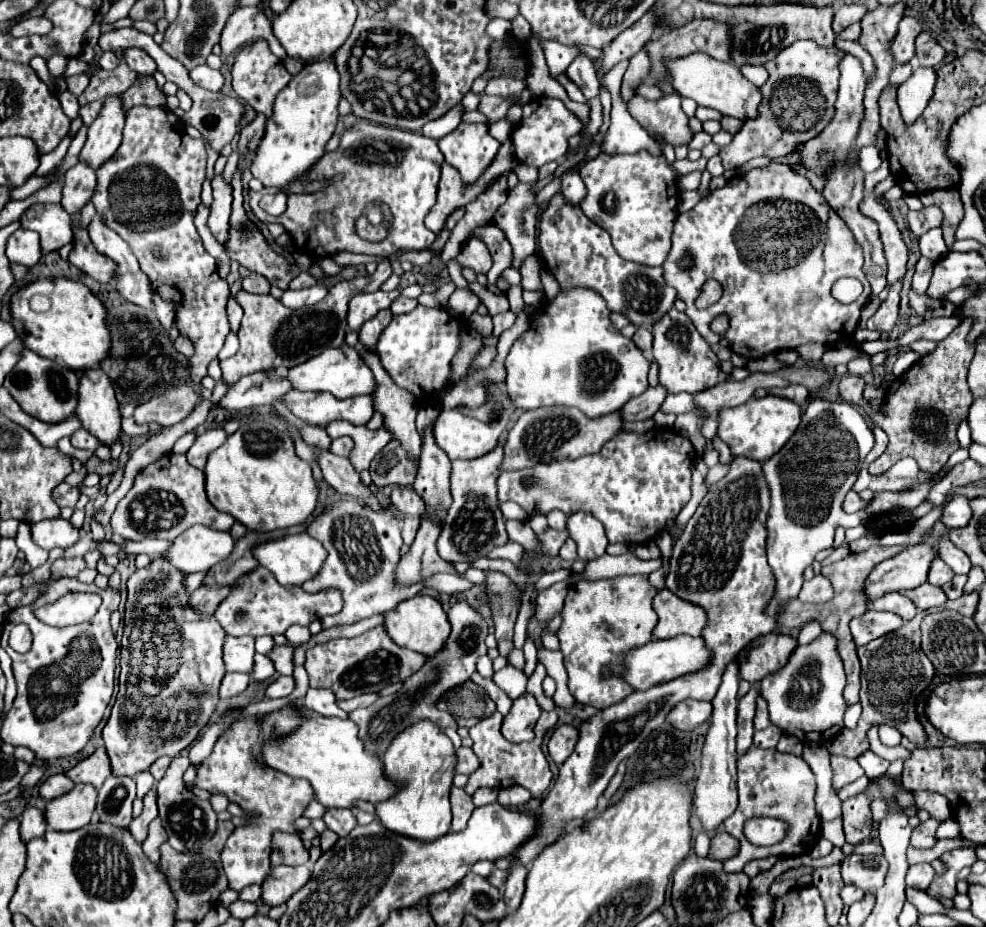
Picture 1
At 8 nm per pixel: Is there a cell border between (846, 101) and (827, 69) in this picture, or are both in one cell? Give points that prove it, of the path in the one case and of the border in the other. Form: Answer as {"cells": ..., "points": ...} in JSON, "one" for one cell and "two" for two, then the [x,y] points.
{"cells":"two","points":[[802,147],[807,141],[814,139],[821,133],[833,120],[833,115],[835,114],[834,104],[837,100],[840,83],[839,63],[846,54]]}

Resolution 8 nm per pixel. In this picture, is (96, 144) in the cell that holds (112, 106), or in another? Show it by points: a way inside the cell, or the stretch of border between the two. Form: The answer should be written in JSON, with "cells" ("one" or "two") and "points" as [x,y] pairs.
{"cells":"one","points":[[99,142]]}

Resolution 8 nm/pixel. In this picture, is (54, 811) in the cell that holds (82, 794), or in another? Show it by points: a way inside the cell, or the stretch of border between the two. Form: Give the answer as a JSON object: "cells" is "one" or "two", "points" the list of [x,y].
{"cells":"one","points":[[68,803]]}

